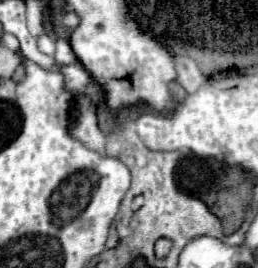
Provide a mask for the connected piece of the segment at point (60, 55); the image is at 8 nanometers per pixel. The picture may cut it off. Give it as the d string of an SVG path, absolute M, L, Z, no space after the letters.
M55 40L55 44L57 44L57 50L55 50L55 60L57 60L57 64L65 64L65 62L73 62L75 60L75 56L71 54L71 46L69 46L69 42L65 40Z

